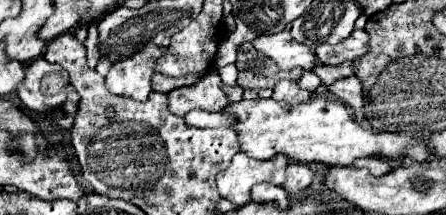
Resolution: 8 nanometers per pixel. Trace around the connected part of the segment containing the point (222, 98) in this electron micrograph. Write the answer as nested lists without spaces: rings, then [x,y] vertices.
[[[219,73],[205,75],[199,83],[177,87],[169,93],[169,109],[175,115],[185,115],[191,109],[203,111],[223,111],[227,105],[241,101],[243,89],[239,85],[225,85]]]

